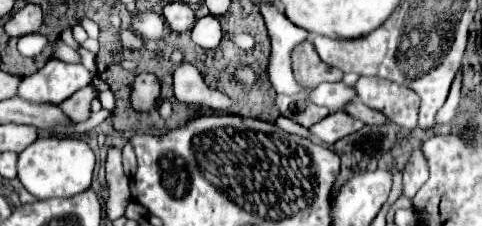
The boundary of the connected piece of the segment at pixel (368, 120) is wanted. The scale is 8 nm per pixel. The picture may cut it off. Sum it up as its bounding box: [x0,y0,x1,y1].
[346,99,390,125]

